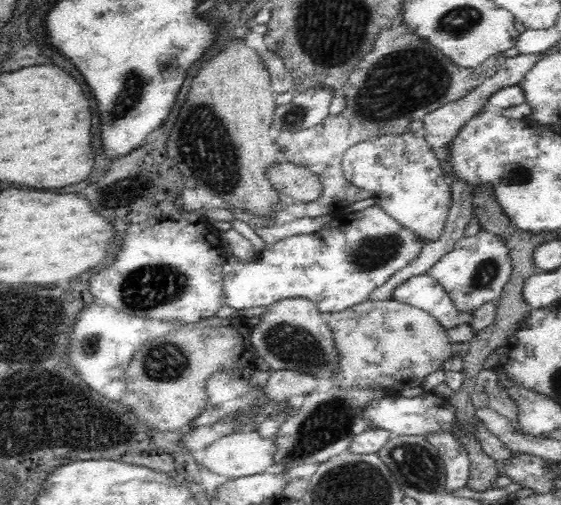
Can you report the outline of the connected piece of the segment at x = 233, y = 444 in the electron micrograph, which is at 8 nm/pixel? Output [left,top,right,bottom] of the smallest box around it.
[204,429,278,480]

